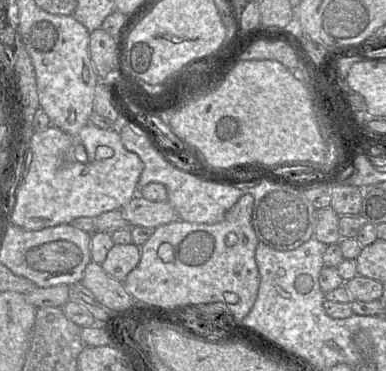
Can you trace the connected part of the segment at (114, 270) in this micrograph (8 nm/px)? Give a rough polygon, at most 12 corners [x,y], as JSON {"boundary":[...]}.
{"boundary":[[114,244],[101,267],[123,282],[138,265],[141,247]]}

